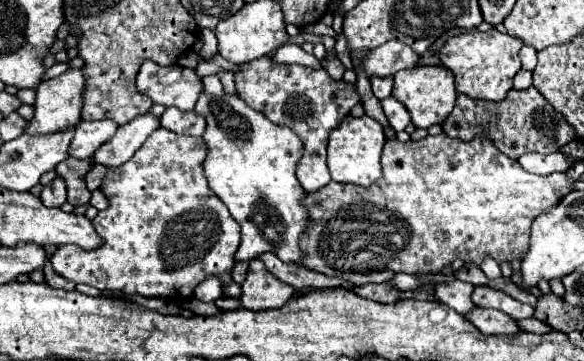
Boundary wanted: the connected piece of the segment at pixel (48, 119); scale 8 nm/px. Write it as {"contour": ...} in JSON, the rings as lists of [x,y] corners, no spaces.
{"contour":[[[67,69],[63,75],[41,81],[37,87],[37,101],[35,101],[35,117],[29,121],[25,133],[29,135],[47,135],[47,133],[59,133],[69,129],[71,125],[79,123],[79,113],[83,107],[83,87],[85,87],[85,75],[81,69]]]}

